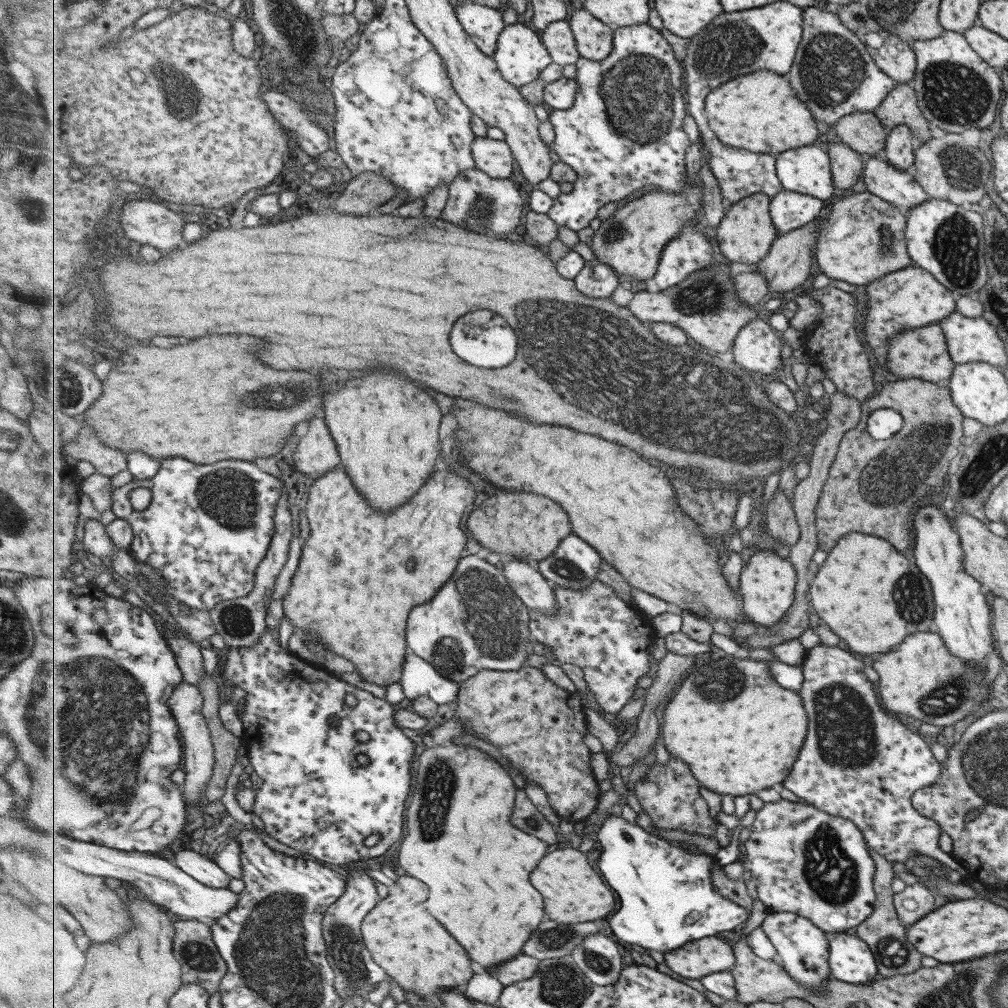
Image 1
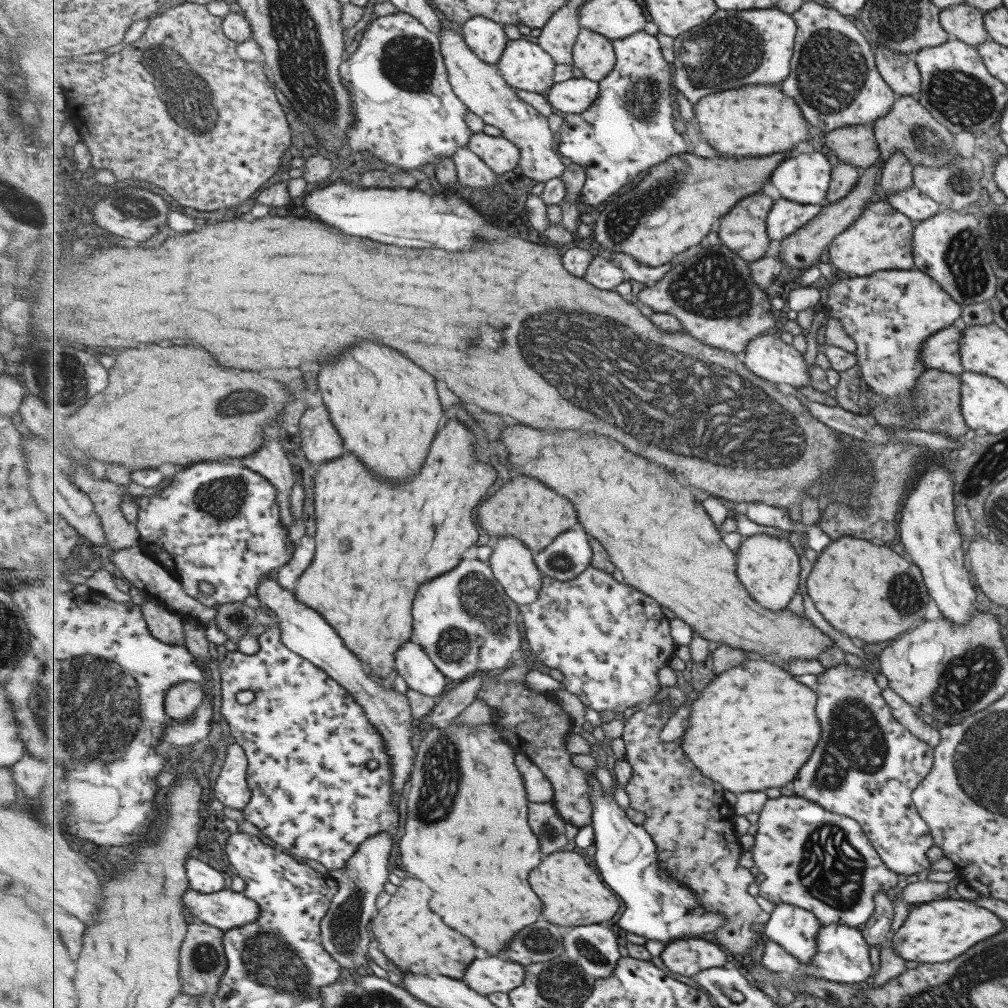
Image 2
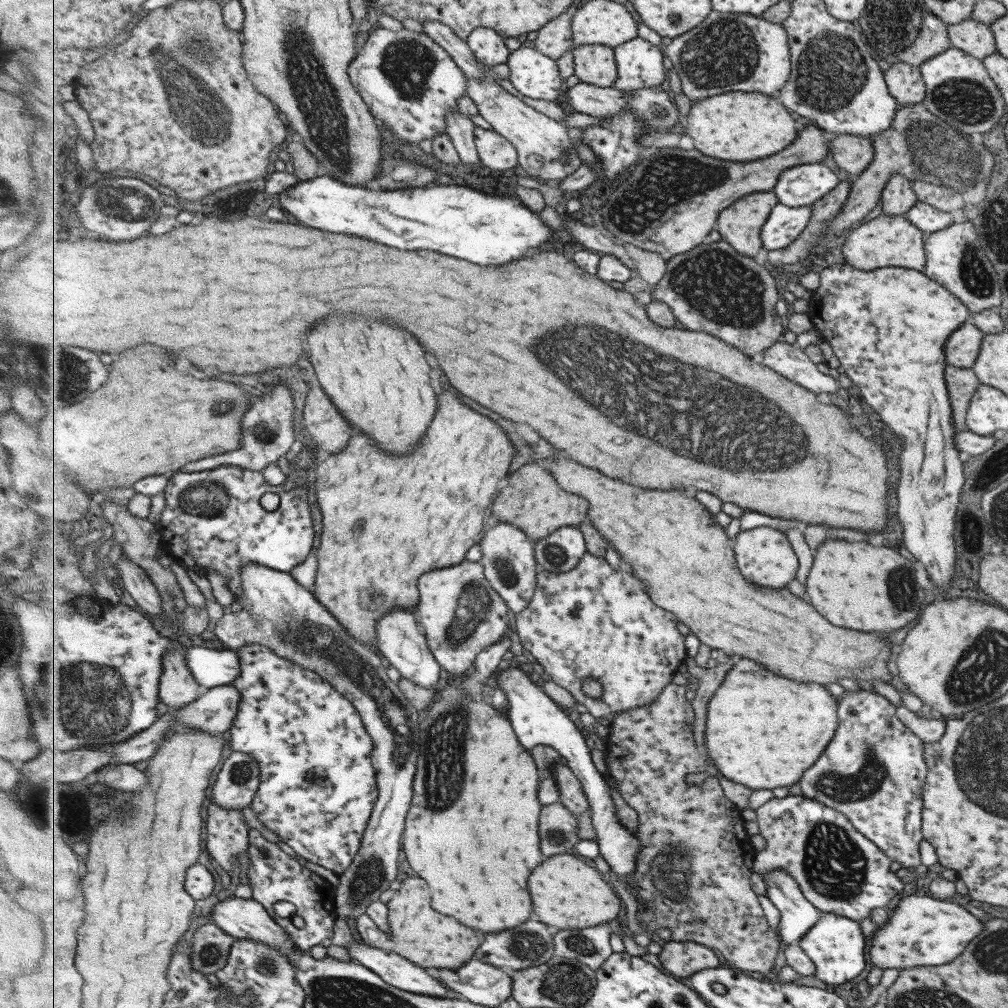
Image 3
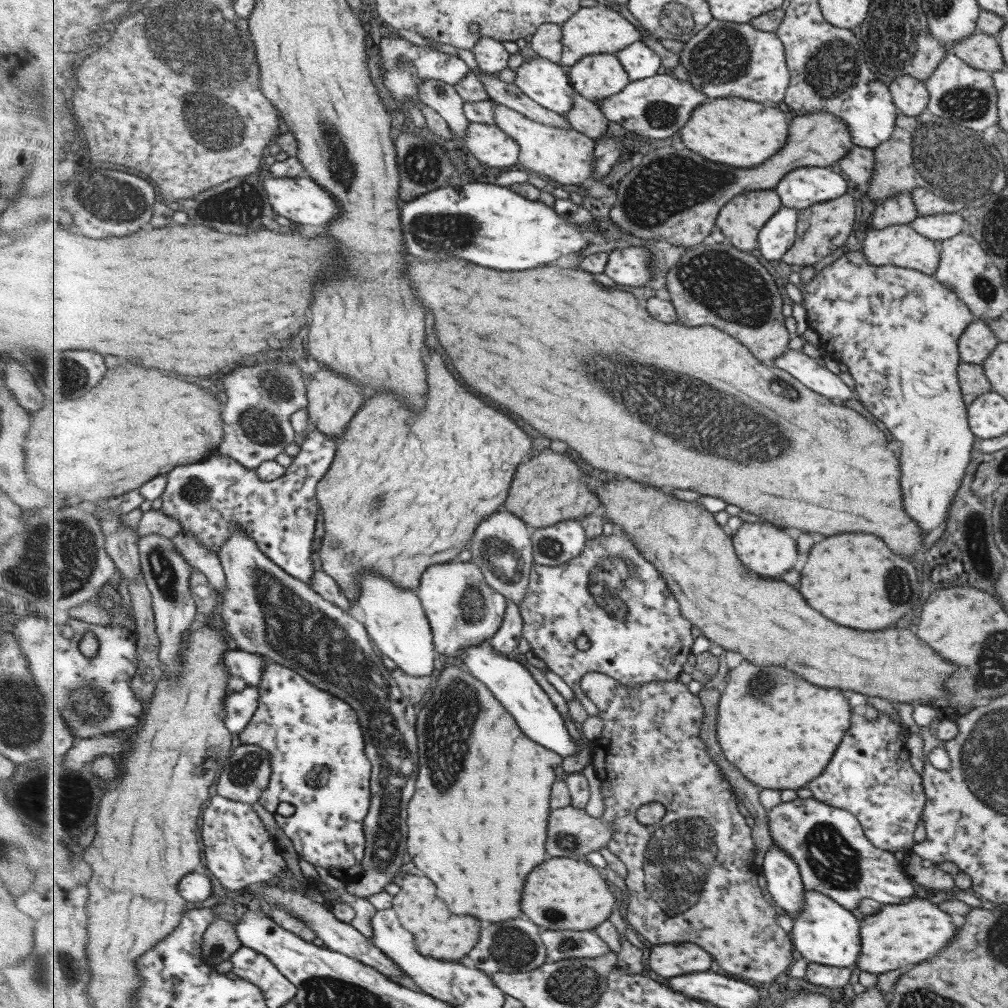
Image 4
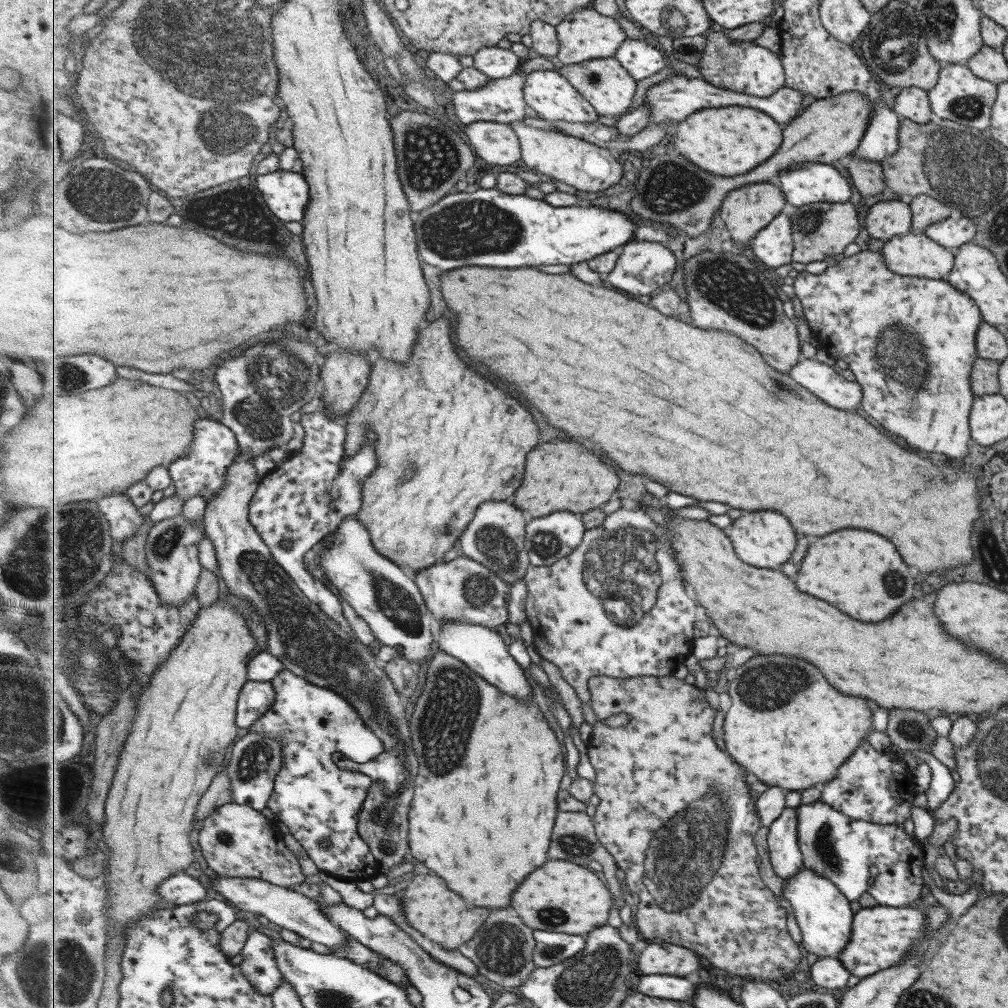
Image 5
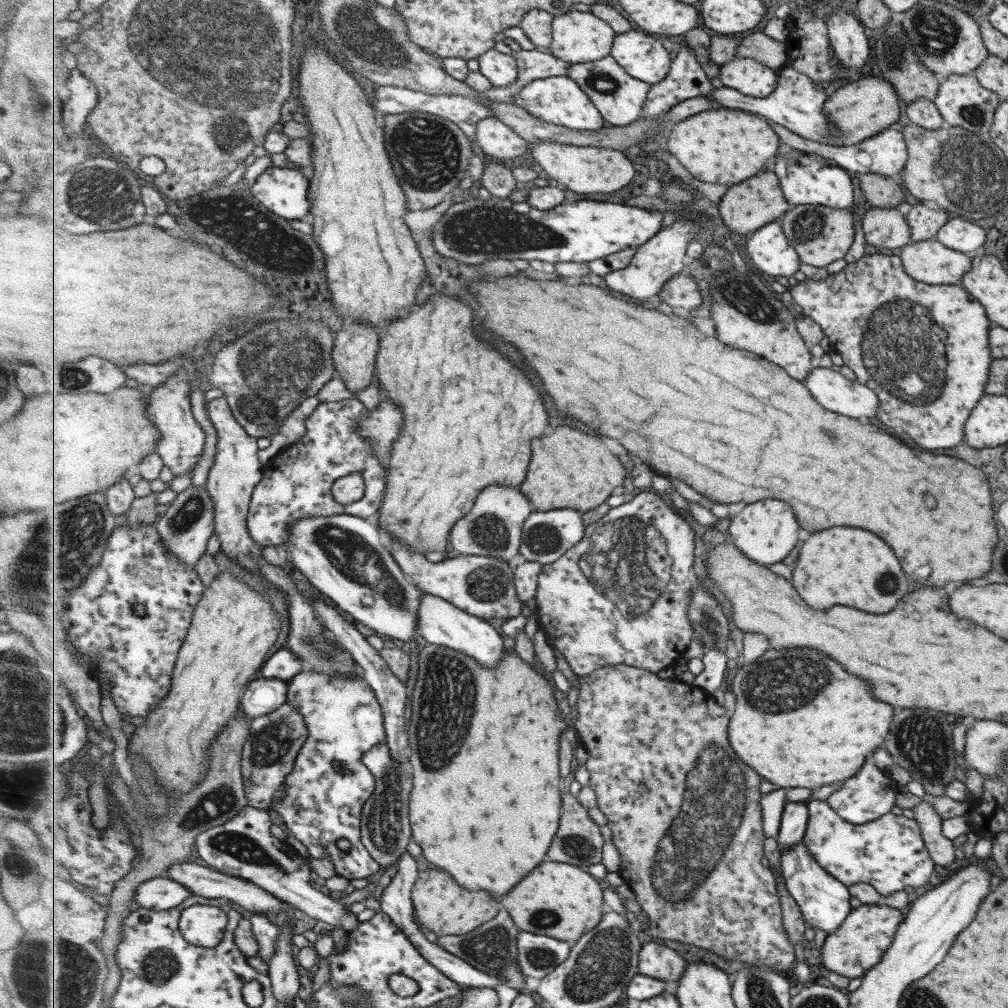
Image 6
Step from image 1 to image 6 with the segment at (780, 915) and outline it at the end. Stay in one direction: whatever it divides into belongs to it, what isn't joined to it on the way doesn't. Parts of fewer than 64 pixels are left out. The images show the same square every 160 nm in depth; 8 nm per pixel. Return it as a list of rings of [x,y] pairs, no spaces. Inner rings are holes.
[[[788,801],[782,816],[780,833],[778,834],[782,854],[804,840],[809,819],[808,802]]]

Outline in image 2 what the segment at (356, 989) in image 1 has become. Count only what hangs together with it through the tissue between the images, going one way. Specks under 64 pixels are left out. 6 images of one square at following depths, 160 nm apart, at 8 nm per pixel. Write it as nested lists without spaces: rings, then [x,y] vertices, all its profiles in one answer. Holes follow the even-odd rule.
[[[380,832],[368,838],[357,853],[350,858],[347,866],[329,874],[338,882],[339,893],[333,899],[330,912],[322,922],[322,943],[327,952],[336,958],[342,968],[353,972],[362,972],[367,965],[367,952],[369,952],[369,922],[378,915],[378,899],[385,892],[389,882],[389,856],[393,850],[391,833]]]

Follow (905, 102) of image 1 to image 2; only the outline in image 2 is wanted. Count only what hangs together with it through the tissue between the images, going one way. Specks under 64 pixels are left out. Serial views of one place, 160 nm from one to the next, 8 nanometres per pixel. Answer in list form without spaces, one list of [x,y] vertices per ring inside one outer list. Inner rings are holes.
[[[897,96],[889,112],[873,122],[872,130],[881,154],[879,164],[883,165],[895,151],[899,151],[903,157],[907,158],[912,166],[922,165],[935,169],[947,163],[955,163],[955,156],[957,156],[955,134],[939,124],[916,101],[916,96]]]

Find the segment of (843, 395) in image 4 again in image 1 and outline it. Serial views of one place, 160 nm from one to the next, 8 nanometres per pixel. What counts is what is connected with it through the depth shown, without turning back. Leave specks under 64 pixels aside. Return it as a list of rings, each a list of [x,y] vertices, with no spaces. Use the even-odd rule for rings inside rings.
[[[752,320],[738,334],[731,350],[734,361],[748,371],[775,375],[783,368],[783,336],[769,321]]]

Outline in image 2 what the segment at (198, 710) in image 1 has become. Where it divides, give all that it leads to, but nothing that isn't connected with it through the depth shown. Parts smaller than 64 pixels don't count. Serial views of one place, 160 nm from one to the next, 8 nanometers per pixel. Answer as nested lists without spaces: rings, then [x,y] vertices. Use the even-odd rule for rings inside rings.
[[[187,681],[177,684],[167,692],[166,711],[173,721],[188,723],[206,697],[201,683]]]

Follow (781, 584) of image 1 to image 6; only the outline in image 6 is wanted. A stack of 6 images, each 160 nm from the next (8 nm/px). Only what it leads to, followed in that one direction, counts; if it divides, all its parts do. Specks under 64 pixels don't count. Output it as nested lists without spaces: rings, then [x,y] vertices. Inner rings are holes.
[[[771,498],[771,500],[747,504],[741,512],[731,518],[728,528],[731,540],[739,550],[760,565],[769,566],[782,563],[793,552],[793,548],[799,542],[801,524],[791,504]]]

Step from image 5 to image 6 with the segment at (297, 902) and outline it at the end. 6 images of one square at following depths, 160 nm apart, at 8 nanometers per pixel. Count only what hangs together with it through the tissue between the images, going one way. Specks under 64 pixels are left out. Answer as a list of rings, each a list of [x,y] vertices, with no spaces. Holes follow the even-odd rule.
[[[179,863],[172,864],[168,868],[168,877],[183,886],[186,886],[195,895],[205,898],[227,899],[236,907],[242,909],[247,914],[281,912],[294,909],[289,903],[283,903],[273,893],[265,888],[261,888],[245,878],[237,878],[236,876],[225,874],[211,867],[201,866],[196,863]]]

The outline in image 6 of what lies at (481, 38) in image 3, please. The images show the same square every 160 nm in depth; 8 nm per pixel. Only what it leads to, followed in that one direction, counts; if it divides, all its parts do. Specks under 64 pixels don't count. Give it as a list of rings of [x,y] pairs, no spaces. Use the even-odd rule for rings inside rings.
[[[495,49],[482,54],[478,58],[479,70],[497,86],[509,86],[518,81],[518,59],[509,54],[503,54]]]

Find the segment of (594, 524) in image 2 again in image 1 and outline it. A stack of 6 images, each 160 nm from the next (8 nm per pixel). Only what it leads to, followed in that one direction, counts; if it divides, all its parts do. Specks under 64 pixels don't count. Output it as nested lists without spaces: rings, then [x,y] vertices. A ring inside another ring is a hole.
[[[473,404],[469,408],[457,410],[459,432],[465,430],[473,436],[473,442],[463,448],[461,458],[469,458],[469,466],[481,474],[481,478],[507,488],[509,492],[535,492],[557,500],[567,506],[573,532],[594,546],[602,558],[612,564],[636,589],[662,598],[688,610],[711,623],[721,619],[726,623],[743,624],[750,622],[745,614],[743,596],[731,588],[723,574],[720,550],[708,541],[700,524],[687,514],[680,505],[678,492],[671,484],[665,470],[654,462],[643,460],[639,452],[629,450],[618,442],[577,432],[563,426],[533,424],[515,418],[509,412],[487,408],[483,404]]]

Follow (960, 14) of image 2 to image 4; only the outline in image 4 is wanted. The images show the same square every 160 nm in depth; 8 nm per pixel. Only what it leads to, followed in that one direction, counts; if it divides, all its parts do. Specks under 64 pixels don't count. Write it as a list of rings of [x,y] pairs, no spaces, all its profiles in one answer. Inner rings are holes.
[[[977,28],[971,36],[954,42],[949,51],[965,62],[967,66],[977,70],[986,70],[991,73],[1001,70],[1005,65],[997,37],[983,34]]]

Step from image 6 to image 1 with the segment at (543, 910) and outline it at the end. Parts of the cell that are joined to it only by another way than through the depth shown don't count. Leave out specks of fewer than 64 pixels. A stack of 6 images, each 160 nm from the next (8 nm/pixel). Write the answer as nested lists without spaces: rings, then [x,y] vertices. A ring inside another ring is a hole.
[[[576,847],[551,852],[539,864],[539,870],[535,870],[535,874],[531,874],[531,882],[535,882],[535,888],[545,896],[549,918],[557,920],[561,924],[601,920],[609,912],[615,910],[613,890],[605,884],[603,876],[589,864],[587,854]]]

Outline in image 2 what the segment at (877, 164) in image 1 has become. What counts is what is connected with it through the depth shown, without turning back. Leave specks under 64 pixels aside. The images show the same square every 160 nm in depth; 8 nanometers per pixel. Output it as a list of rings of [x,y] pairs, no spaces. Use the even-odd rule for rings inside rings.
[[[903,188],[885,194],[886,202],[894,209],[904,214],[912,222],[927,220],[935,216],[940,207],[931,201],[931,198],[924,196],[917,189]]]

